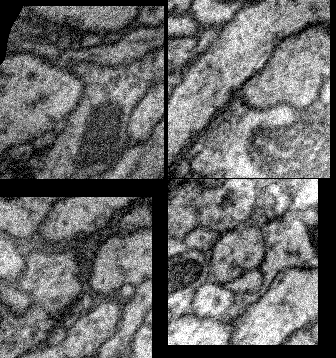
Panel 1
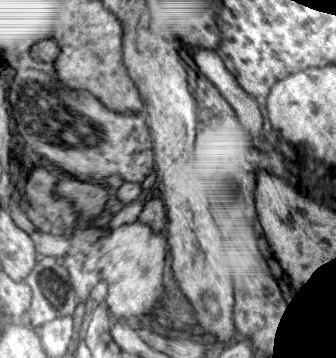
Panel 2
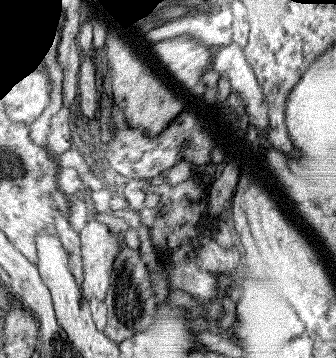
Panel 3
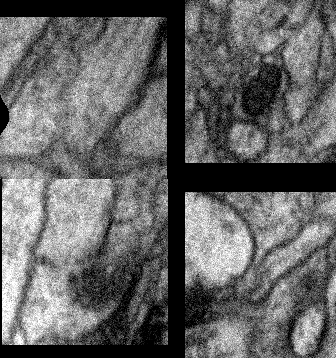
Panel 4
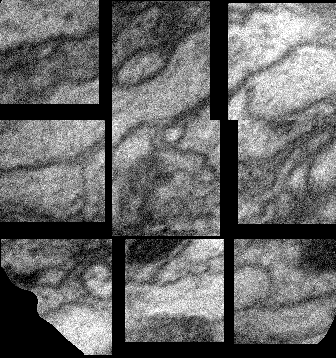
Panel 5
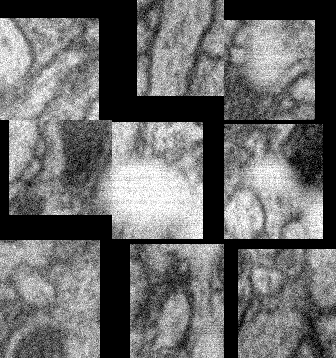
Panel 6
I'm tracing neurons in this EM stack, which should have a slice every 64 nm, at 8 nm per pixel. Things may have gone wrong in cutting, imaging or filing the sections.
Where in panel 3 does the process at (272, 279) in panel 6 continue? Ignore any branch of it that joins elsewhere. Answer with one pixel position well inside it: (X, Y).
(99, 313)

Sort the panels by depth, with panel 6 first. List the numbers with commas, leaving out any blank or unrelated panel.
6, 1, 2, 4, 5, 3

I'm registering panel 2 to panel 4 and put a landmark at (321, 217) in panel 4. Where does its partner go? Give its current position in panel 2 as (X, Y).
(203, 42)

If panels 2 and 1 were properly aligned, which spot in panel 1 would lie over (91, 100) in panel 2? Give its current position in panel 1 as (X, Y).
(274, 115)

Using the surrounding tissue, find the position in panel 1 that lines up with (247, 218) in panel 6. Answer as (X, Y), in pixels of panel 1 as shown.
(242, 253)

